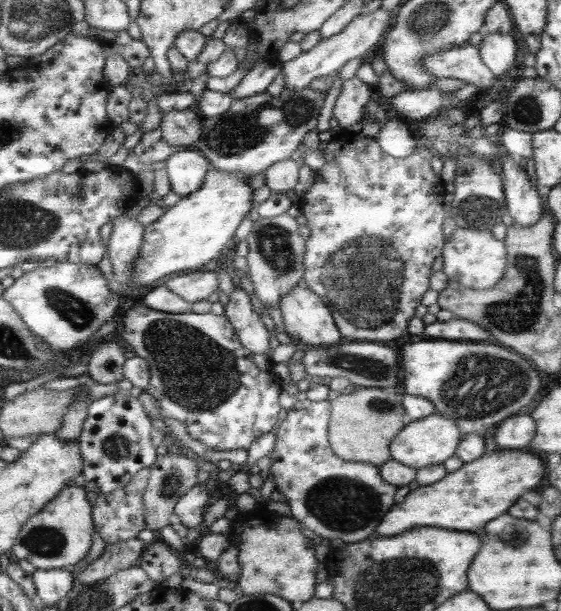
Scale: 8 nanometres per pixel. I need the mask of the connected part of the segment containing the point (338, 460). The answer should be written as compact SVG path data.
M309 397L297 400L277 428L278 441L270 455L273 460L270 474L292 517L304 523L317 538L357 543L377 531L385 514L395 505L399 486L387 483L376 464L346 461L333 452L329 440L331 418L330 400L315 401Z

